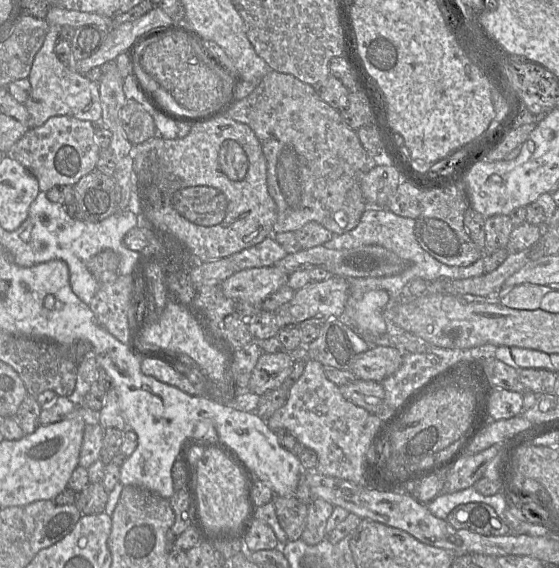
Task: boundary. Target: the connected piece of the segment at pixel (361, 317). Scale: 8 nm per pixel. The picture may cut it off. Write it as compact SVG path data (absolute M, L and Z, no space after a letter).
M372 290L366 292L357 304L355 312L356 330L370 332L373 335L383 335L387 326L383 311L389 302L389 294L385 290Z

